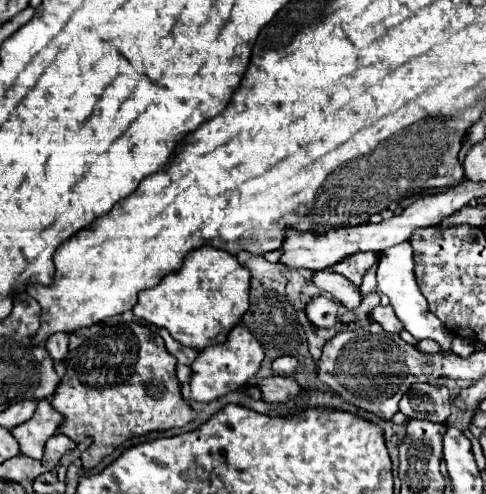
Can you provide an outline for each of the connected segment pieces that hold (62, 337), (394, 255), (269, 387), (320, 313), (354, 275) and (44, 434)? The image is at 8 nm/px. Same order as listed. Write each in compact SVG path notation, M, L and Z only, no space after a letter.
M56 332L46 340L46 350L54 360L62 360L68 352L68 334L66 332Z
M410 242L396 244L396 246L392 246L392 248L388 248L388 250L384 250L380 254L376 278L378 278L378 290L390 298L390 304L392 304L398 320L404 324L404 328L418 340L428 340L430 338L430 340L438 342L442 354L452 354L454 334L436 316L432 316L432 312L428 310L426 298L420 294L420 290L416 286L414 260L412 260L412 246L410 246Z
M270 376L258 380L258 388L266 402L288 402L302 394L302 386L292 376Z
M316 296L308 302L306 306L306 316L316 328L332 328L338 318L336 318L336 302L326 296Z
M358 252L358 254L348 256L346 260L336 262L332 266L332 272L338 272L338 274L346 276L352 284L360 286L366 270L372 268L374 264L376 264L376 254L372 254L372 252Z
M40 400L34 416L28 422L12 428L10 432L18 440L20 452L24 456L40 460L44 442L58 430L60 424L62 424L62 416L46 400Z

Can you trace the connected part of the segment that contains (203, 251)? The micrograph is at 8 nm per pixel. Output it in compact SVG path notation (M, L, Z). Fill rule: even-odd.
M202 246L186 256L178 272L164 276L156 288L140 292L138 304L132 312L148 324L166 328L180 344L202 350L226 340L228 332L248 310L248 292L250 272L240 266L228 252Z

